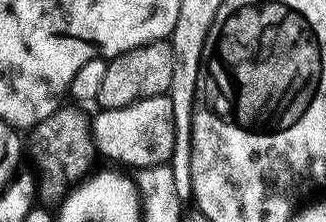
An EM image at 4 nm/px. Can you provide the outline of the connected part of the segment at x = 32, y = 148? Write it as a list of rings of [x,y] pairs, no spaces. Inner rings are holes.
[[[72,103],[65,104],[56,109],[54,115],[32,126],[27,134],[26,157],[32,160],[36,168],[34,177],[38,182],[38,197],[45,206],[59,206],[93,172],[92,164],[98,161],[96,141],[92,138],[92,117],[80,109],[83,108]]]

